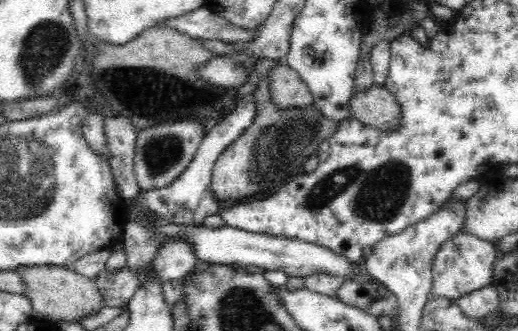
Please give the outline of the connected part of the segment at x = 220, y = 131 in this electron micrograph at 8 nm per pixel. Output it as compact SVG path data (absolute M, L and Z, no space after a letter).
M249 96L245 102L237 104L234 111L229 113L223 122L219 122L207 131L187 168L171 184L163 188L141 190L139 196L132 201L135 202L134 212L147 210L157 214L169 224L183 226L205 225L204 218L219 215L225 208L213 198L213 191L210 188L215 161L233 140L239 138L239 134L253 122L253 118L255 118L255 101Z

